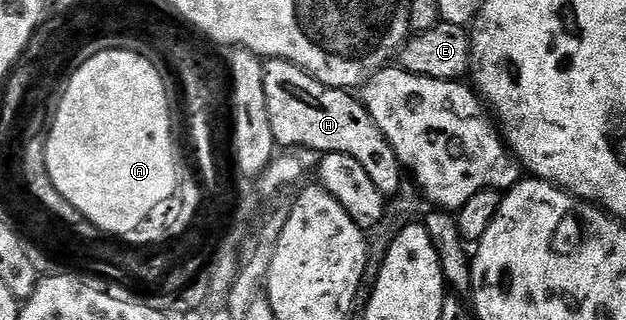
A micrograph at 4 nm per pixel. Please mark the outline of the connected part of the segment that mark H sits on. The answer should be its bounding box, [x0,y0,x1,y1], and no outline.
[264,59,402,195]

